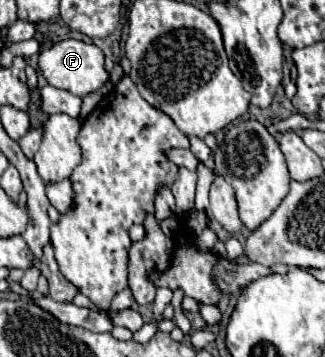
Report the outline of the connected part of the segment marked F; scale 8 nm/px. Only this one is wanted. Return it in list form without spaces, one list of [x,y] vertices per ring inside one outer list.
[[[76,39],[58,41],[38,55],[38,71],[44,75],[44,79],[58,89],[66,89],[78,97],[84,97],[92,91],[98,91],[106,81],[108,73],[104,69],[104,53],[94,43],[84,43]]]

